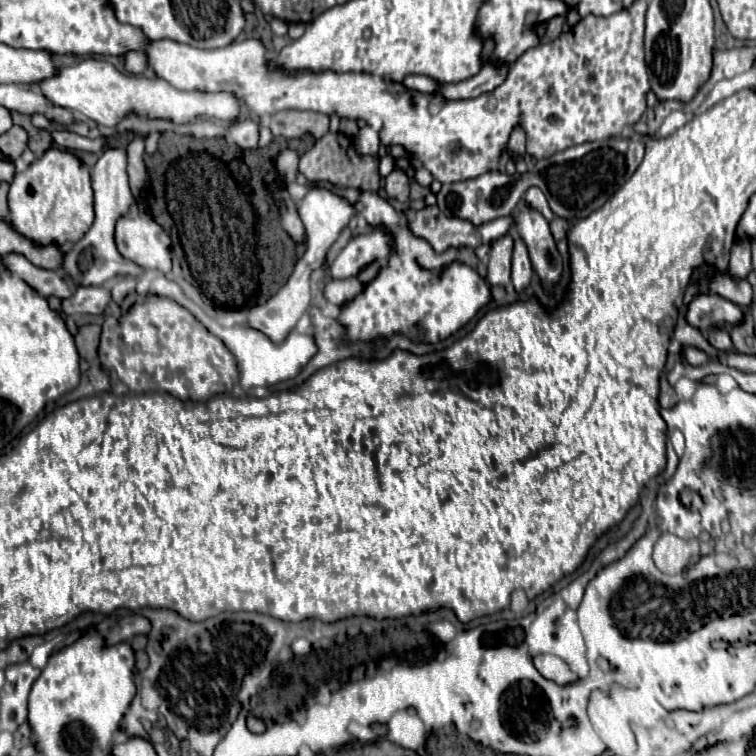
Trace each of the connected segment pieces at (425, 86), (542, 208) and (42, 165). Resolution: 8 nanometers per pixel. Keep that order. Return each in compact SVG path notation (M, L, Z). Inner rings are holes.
M407 76L403 80L403 86L409 88L409 90L417 90L417 92L425 92L425 94L431 94L437 84L433 80L429 80L427 76Z
M529 188L529 190L525 192L523 200L525 200L533 210L541 212L547 220L553 218L553 212L551 212L551 208L549 208L549 204L547 204L547 198L545 198L545 194L543 194L539 188Z
M49 148L25 172L17 172L9 196L9 224L39 246L67 246L77 242L93 224L93 190L89 168L73 154Z

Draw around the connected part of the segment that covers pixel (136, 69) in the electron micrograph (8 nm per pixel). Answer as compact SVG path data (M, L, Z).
M129 52L125 58L125 66L129 74L141 74L147 68L147 58L139 52Z

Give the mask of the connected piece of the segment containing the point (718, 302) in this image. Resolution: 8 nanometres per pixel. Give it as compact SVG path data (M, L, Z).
M699 294L687 306L687 322L699 330L709 330L711 326L721 324L725 328L731 328L741 324L743 318L743 310L719 294Z

